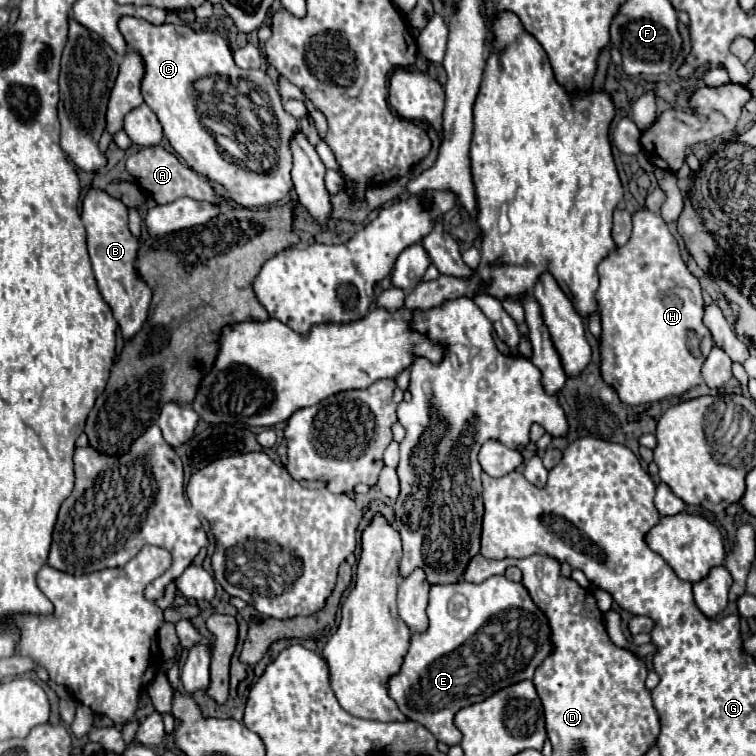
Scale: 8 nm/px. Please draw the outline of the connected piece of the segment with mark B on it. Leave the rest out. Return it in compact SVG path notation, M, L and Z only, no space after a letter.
M90 189L84 197L82 205L82 221L88 237L88 253L92 259L94 275L98 281L98 289L104 301L110 305L114 319L120 325L122 337L132 339L144 325L148 305L152 299L152 289L136 271L136 255L138 255L138 239L128 229L128 209L122 201L110 197L104 191Z

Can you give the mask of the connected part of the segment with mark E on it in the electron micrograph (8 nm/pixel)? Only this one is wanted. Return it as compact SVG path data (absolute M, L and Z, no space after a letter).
M494 575L478 585L466 583L466 581L460 581L454 585L434 585L430 589L428 619L430 619L428 631L412 635L410 651L404 659L400 673L390 679L388 691L408 719L418 721L436 737L436 741L442 741L452 747L462 741L462 733L454 725L454 715L462 707L480 703L504 687L510 687L526 679L530 681L534 677L536 667L540 667L544 657L552 653L552 639L550 639L552 633L550 633L548 619L536 607L536 603L532 601L524 585L508 581L504 575Z

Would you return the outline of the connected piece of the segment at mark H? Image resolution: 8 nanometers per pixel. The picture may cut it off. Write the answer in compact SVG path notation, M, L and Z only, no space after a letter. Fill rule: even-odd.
M658 187L652 189L646 197L646 209L636 211L632 217L634 231L632 231L630 241L618 247L614 253L610 253L598 265L600 287L596 291L596 301L598 301L600 317L602 317L602 343L600 343L602 377L608 385L612 385L618 391L620 401L626 405L654 403L654 401L660 401L672 395L682 395L690 391L692 387L700 385L702 383L700 367L706 361L710 349L714 347L712 335L702 321L704 301L702 301L700 283L686 269L686 263L680 257L678 243L674 235L668 231L664 219L660 217L662 203L664 203L664 193ZM658 223L660 223L660 233L666 233L664 245L656 241ZM638 249L646 249L646 257L640 259Z

